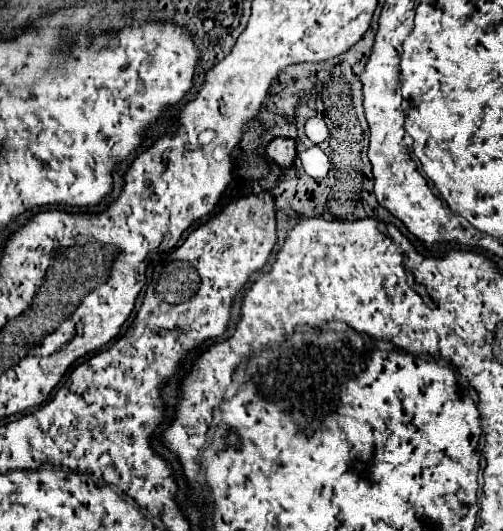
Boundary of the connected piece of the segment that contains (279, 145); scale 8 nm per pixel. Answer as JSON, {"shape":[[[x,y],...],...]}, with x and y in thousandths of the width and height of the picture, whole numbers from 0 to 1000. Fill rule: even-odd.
{"shape":[[[549,262],[537,269],[537,281],[529,284],[537,299],[545,299],[557,311],[577,311],[588,296],[588,266],[581,262]]]}

